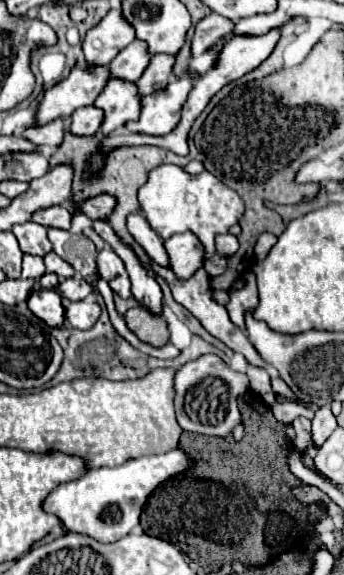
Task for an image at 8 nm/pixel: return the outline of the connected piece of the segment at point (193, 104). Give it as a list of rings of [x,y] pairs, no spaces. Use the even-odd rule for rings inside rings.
[[[277,28],[271,30],[271,32],[267,32],[267,34],[263,34],[263,36],[257,36],[257,38],[255,38],[255,36],[233,36],[233,38],[229,38],[229,42],[225,44],[225,48],[223,48],[223,52],[221,52],[221,56],[219,56],[217,66],[211,68],[205,76],[201,76],[201,78],[195,82],[193,90],[189,92],[189,98],[187,98],[187,102],[185,102],[185,106],[183,106],[183,118],[181,118],[179,126],[177,126],[173,132],[169,132],[169,134],[165,134],[165,136],[147,136],[147,134],[111,134],[111,136],[101,136],[101,132],[97,132],[99,152],[93,152],[93,154],[85,160],[85,166],[87,166],[87,168],[85,168],[85,176],[83,176],[83,178],[85,178],[85,180],[99,178],[99,172],[103,170],[103,160],[107,158],[107,152],[111,152],[111,148],[153,144],[153,146],[171,150],[171,152],[175,152],[175,154],[179,154],[179,156],[187,156],[187,154],[189,154],[187,136],[189,136],[189,130],[191,130],[195,118],[205,110],[205,106],[209,104],[209,100],[211,100],[223,86],[227,86],[227,84],[233,82],[233,80],[239,80],[239,78],[245,76],[247,72],[255,70],[263,60],[267,60],[269,54],[273,52],[273,46],[277,44],[277,40],[279,40],[279,30],[277,30]]]

